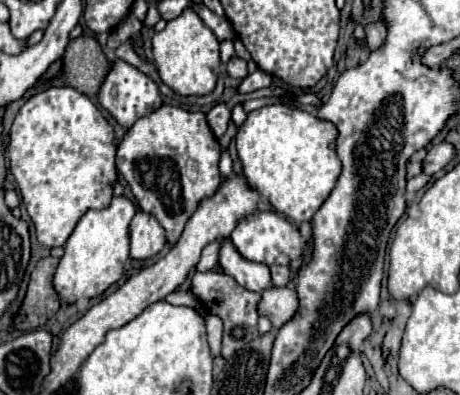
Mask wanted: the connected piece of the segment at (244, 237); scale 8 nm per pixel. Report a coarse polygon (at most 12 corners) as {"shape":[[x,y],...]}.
{"shape":[[278,212],[242,218],[230,240],[242,258],[290,264],[304,238]]}

